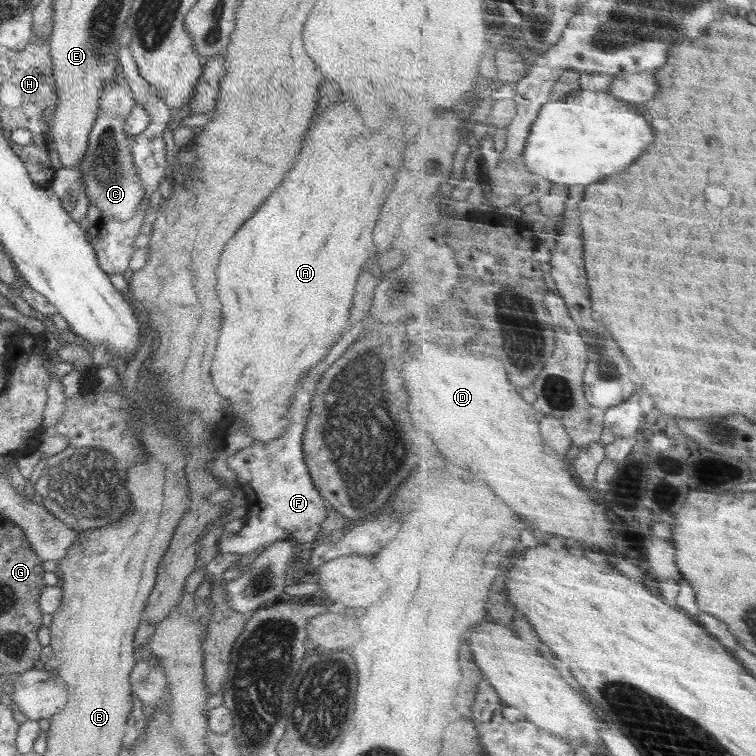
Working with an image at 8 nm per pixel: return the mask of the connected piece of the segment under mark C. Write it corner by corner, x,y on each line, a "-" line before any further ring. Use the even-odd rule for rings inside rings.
114,80
106,82
100,94
100,110
88,137
88,147
78,163
82,176
82,186
89,203
96,206
104,217
131,220
137,214
145,198
144,185
136,173
132,161
131,145
133,137
124,131
128,115
136,104
128,86

